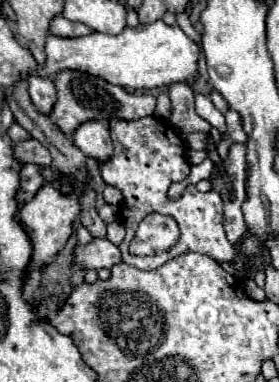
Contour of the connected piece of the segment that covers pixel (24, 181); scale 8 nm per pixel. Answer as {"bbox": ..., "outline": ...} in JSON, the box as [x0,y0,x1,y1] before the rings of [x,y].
{"bbox":[17,165,45,205],"outline":[[[25,165],[21,171],[21,191],[17,195],[19,205],[29,201],[39,191],[43,181],[45,181],[45,177],[43,177],[43,169],[39,165]]]}

